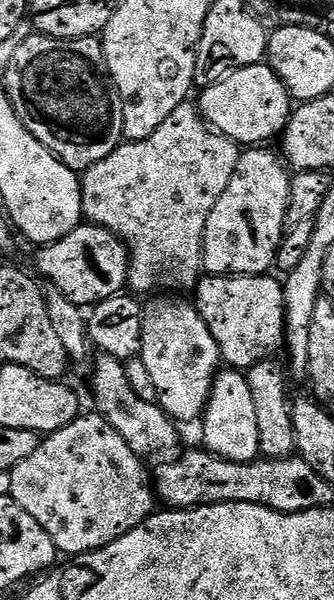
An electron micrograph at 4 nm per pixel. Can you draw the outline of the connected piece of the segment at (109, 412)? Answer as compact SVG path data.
M101 354L92 361L92 370L93 392L97 395L96 411L104 420L111 422L115 430L119 430L123 442L127 442L127 446L131 446L137 456L150 458L161 456L164 452L173 454L182 447L181 436L177 433L178 421L170 417L157 402L144 400L135 394L135 386L131 386L131 378L127 378L127 370L122 361Z

